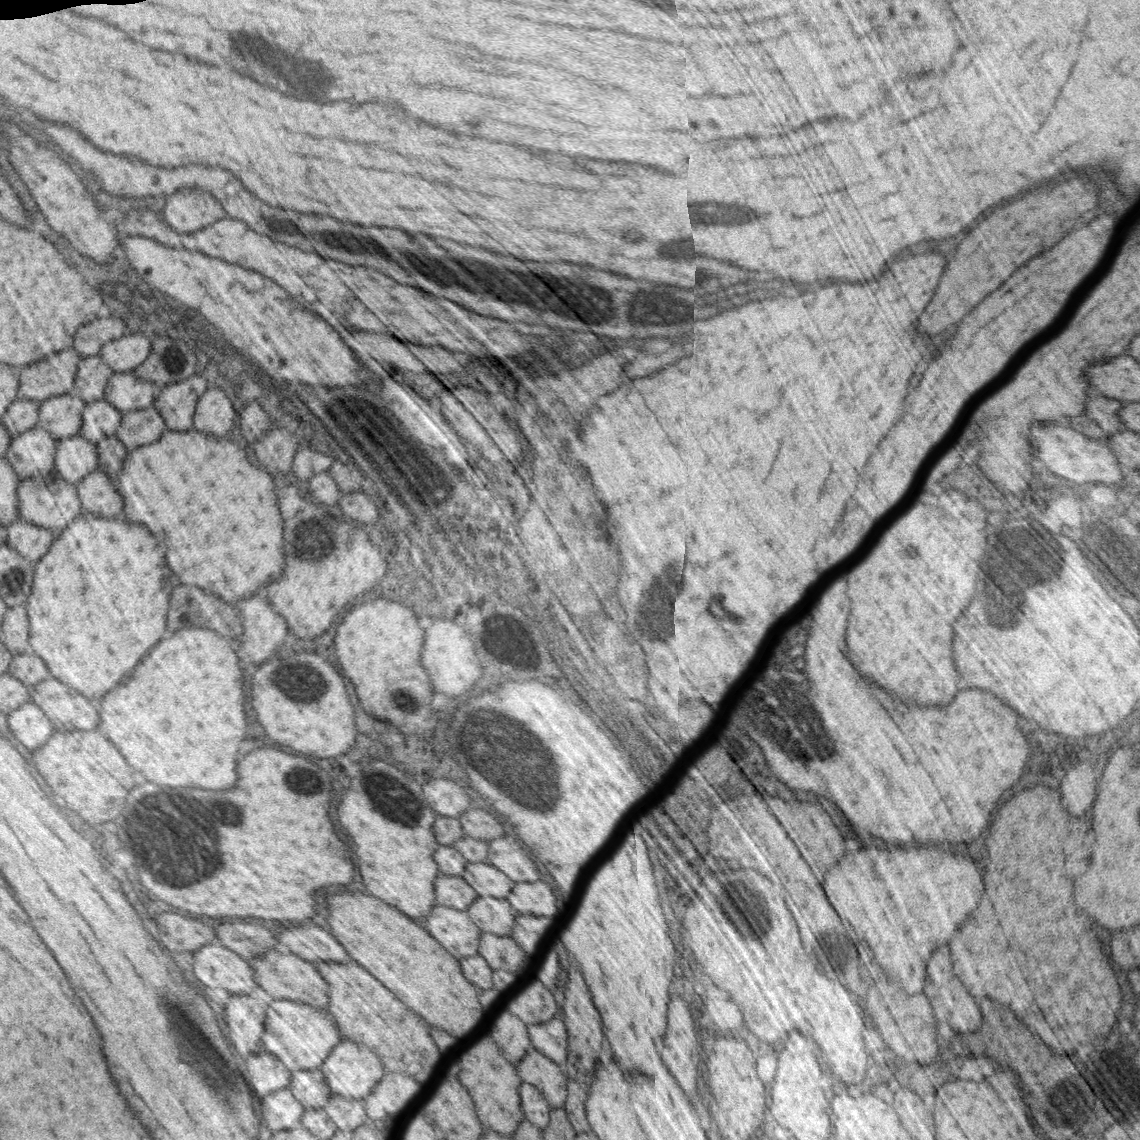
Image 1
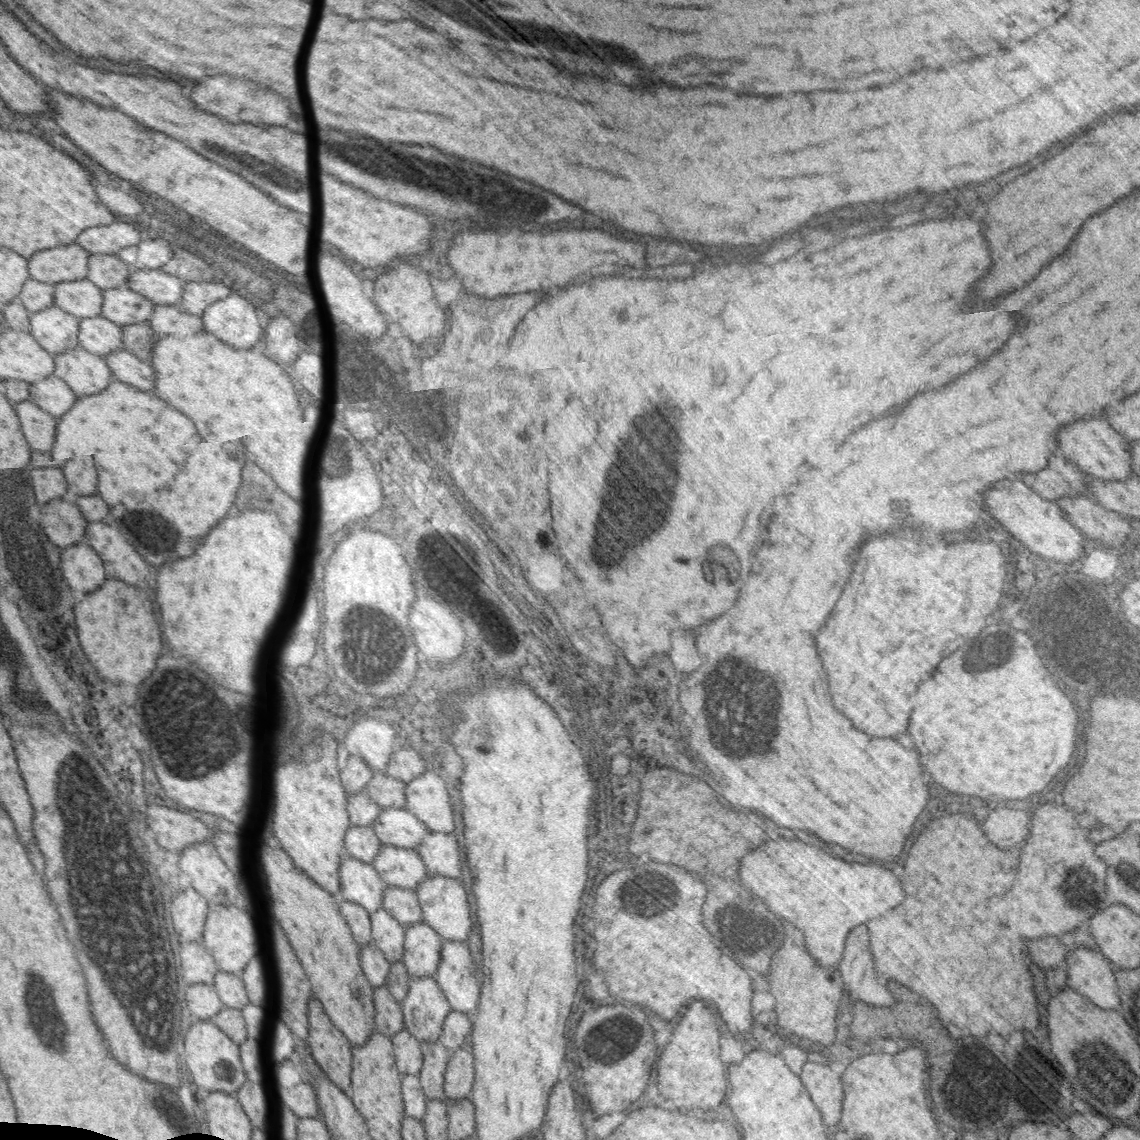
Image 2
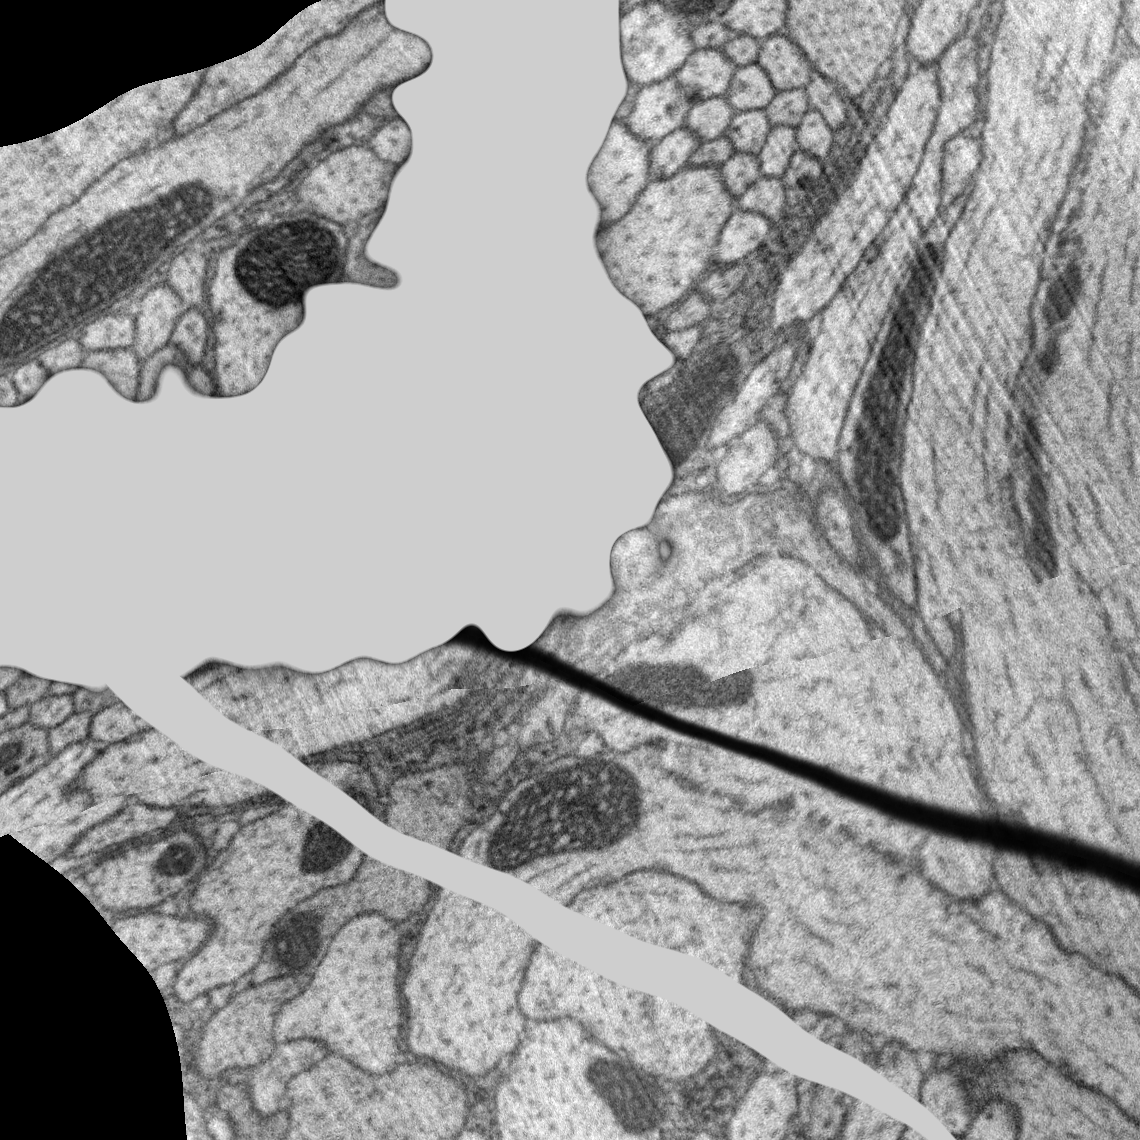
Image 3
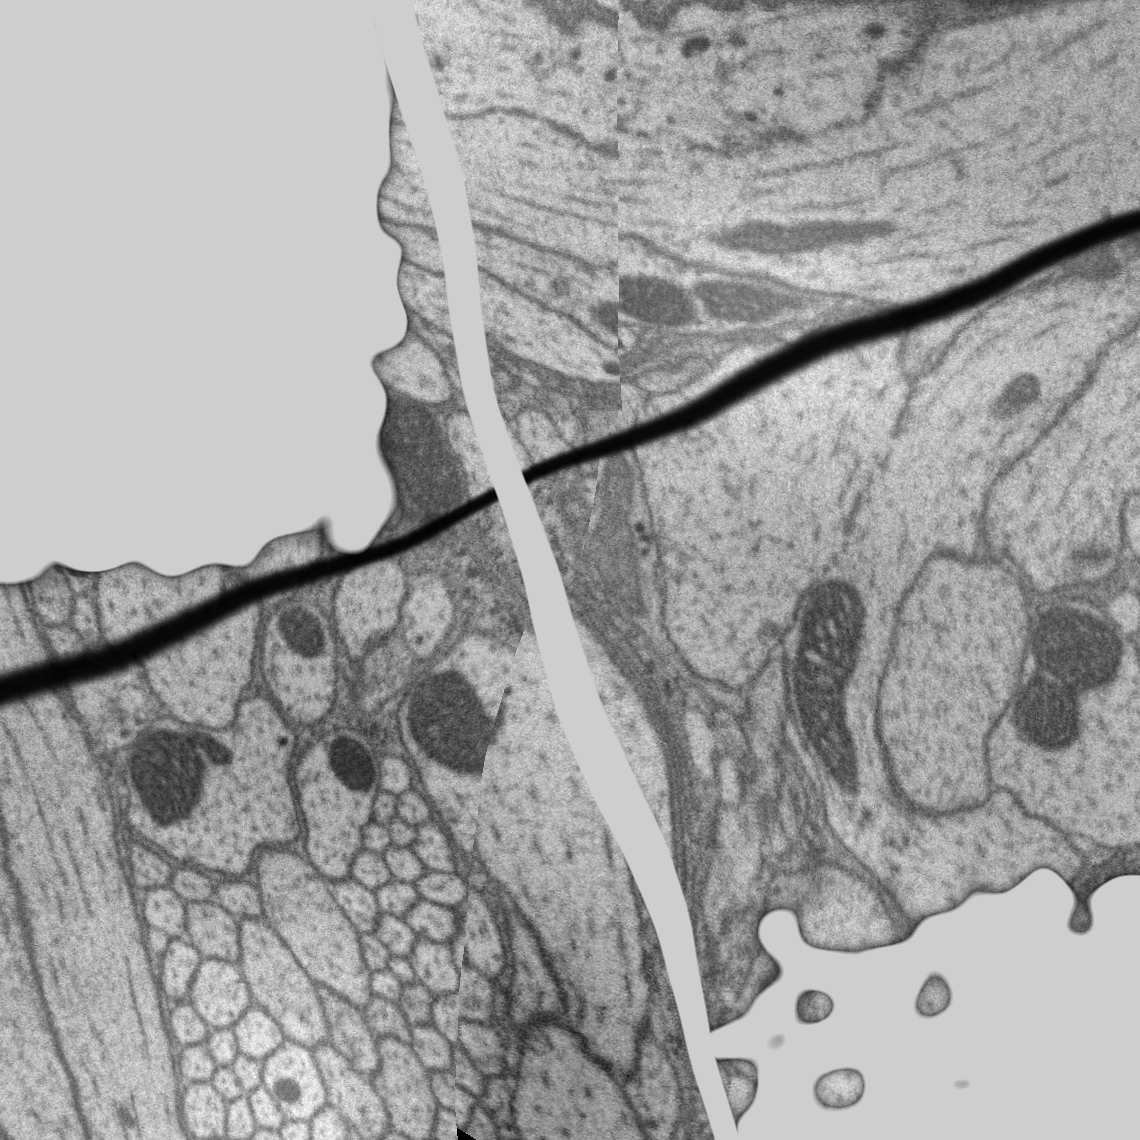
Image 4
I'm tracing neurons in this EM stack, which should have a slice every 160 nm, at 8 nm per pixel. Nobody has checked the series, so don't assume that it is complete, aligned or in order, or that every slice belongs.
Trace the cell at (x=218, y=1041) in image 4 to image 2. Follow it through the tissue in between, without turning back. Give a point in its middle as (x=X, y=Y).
(x=229, y=986)

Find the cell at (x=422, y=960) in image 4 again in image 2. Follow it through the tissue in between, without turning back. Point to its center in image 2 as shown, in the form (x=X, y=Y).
(x=422, y=949)

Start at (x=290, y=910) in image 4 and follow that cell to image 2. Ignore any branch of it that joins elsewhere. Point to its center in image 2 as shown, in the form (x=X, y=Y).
(x=314, y=924)

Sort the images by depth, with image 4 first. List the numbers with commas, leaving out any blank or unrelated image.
4, 1, 3, 2

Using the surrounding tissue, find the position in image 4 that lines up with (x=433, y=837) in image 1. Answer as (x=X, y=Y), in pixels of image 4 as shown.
(x=378, y=824)

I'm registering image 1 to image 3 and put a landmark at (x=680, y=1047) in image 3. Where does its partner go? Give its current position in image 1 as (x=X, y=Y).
(x=965, y=509)

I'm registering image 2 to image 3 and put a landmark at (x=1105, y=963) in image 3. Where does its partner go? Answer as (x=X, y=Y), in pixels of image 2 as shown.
(x=1057, y=231)

